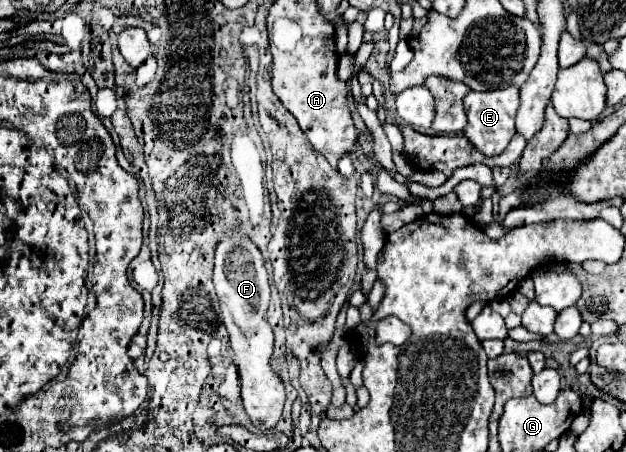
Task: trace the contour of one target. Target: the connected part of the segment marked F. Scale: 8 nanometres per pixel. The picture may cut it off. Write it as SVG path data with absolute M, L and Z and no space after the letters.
M232 231L230 235L224 235L224 239L218 243L214 285L220 299L222 319L230 335L234 365L238 367L244 409L256 429L270 431L280 421L286 395L282 379L270 365L274 353L274 333L266 321L266 309L270 301L268 271L264 267L260 251L246 235L238 235L236 231Z

